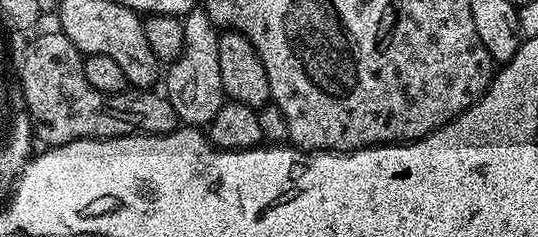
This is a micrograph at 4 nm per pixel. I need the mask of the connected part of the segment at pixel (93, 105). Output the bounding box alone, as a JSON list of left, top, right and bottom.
[21,30,179,148]

